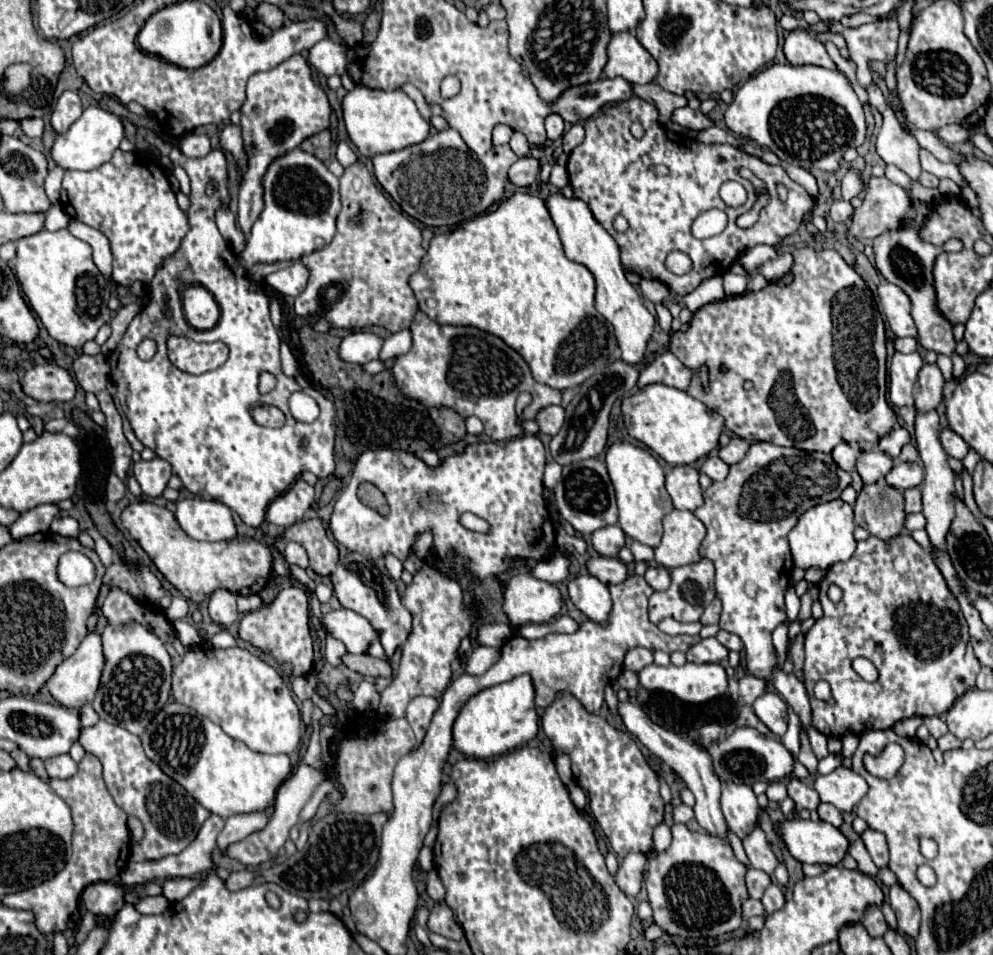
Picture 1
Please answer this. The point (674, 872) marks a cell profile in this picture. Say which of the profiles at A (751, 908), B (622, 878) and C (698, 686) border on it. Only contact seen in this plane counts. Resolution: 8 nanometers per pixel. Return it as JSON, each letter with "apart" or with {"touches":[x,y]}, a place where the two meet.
{"A":{"touches":[741,910]},"B":{"touches":[645,874]},"C":"apart"}

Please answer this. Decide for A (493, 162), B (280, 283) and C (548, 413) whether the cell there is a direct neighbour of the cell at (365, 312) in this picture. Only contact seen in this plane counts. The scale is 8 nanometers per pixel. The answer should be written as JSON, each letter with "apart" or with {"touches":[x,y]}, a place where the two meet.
{"A":{"touches":[393,202]},"B":{"touches":[307,278]},"C":"apart"}

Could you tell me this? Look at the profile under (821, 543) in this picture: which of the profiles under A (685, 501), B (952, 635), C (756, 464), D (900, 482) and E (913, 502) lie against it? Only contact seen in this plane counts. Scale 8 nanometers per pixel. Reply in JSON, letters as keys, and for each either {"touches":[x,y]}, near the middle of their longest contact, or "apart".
{"A":"apart","B":{"touches":[839,562]},"C":{"touches":[795,524]},"D":"apart","E":"apart"}

